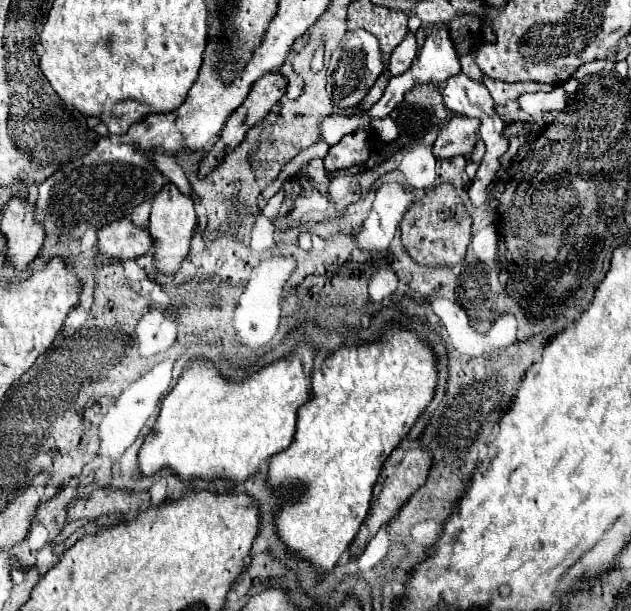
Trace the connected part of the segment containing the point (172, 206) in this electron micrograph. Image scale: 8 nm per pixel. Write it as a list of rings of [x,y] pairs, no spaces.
[[[172,182],[164,184],[164,188],[154,196],[152,200],[152,214],[150,214],[150,234],[154,238],[154,258],[156,258],[156,268],[172,276],[178,268],[184,256],[190,250],[190,238],[196,226],[196,212],[194,212],[194,198],[190,194],[182,194]]]

